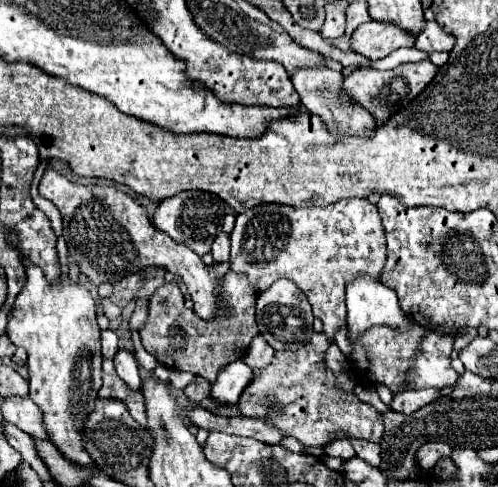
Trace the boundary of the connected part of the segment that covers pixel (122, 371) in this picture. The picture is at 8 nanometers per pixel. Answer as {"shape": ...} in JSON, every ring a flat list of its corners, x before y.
{"shape":[[120,349,114,357,114,365,116,365,116,373,118,377,132,389,132,391,138,391,142,387,142,379,140,379,140,373,138,373,138,363,134,359,134,355,128,351,128,349]]}

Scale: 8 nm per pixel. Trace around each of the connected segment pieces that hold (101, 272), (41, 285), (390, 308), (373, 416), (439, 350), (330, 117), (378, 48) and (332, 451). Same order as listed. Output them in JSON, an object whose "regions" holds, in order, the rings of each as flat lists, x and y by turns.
{"regions":[[[46,169,40,181,40,195,58,207,64,221,64,239,68,243,68,249,72,251,80,271,92,283,116,283,142,267,160,265,182,277,194,301,196,315,202,319,212,319,220,295,214,281,229,271,229,261,208,269,190,247,184,247,182,243,170,239,166,233,158,231,148,219,146,209,134,197,116,187,74,183,58,171]],[[26,259,24,265,26,285,16,297,6,335,16,347,24,347,28,353,30,399,44,411,44,427,52,443,70,461,94,467,90,455,82,449,82,427,102,387,96,301,82,283,72,281,68,275,60,273,58,281,50,283,42,269,30,263,30,259]],[[358,275,346,285,346,307,348,337,358,335,372,325,392,325,406,329,410,323,410,317,406,317,398,305,396,293,380,279,366,275]],[[320,331,320,333,312,333,312,339,294,353,292,351,276,351,270,365,262,367,262,369,254,369,254,383,250,383,250,387,246,387,246,391,242,393,242,399,238,401,240,413,246,417,270,419,282,433,298,439,306,447,326,445,336,431,344,431,346,435,356,437,356,439,380,443,380,439,384,435,382,413,376,411,376,407,362,403,356,395,346,395,346,393,340,393,334,389,334,375,324,365,324,353,330,347,330,343,332,341,326,337,326,333]],[[428,333,422,339,420,353,416,355,416,363,410,371,408,389,422,387,452,387,458,381,458,373,450,365,454,337]],[[300,67,290,75,294,89,298,91,302,105,324,119,324,123,336,131,338,135,372,135,374,133,374,117,352,99,346,99,342,93,342,73,332,71,328,67]],[[370,19,352,35,352,49,368,59,380,59,400,47,414,47,416,37,390,21]],[[334,441,330,445,324,447,324,453,330,455,330,457,340,457,340,459,352,459,356,457,356,451,352,449,352,445,348,441]]]}

